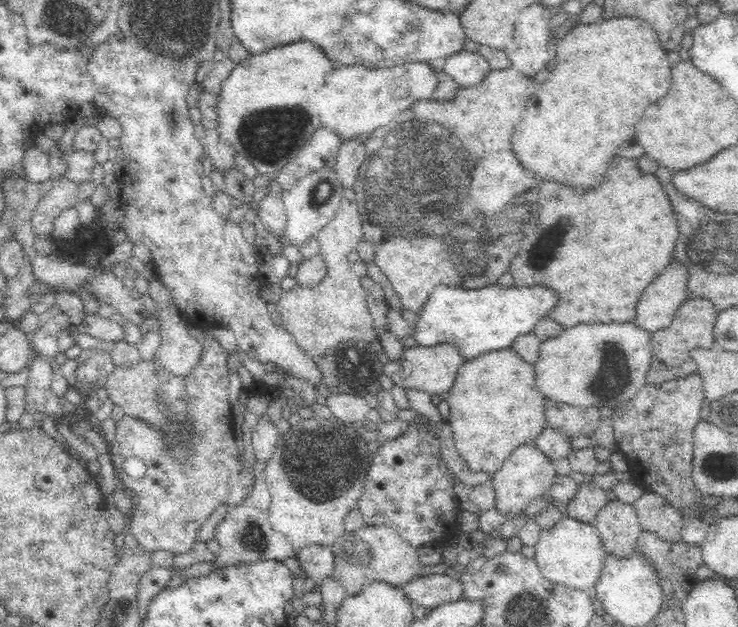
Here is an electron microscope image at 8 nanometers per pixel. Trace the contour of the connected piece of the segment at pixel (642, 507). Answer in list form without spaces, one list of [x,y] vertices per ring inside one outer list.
[[[648,490],[633,506],[642,528],[656,532],[664,539],[680,538],[683,519],[673,502]]]

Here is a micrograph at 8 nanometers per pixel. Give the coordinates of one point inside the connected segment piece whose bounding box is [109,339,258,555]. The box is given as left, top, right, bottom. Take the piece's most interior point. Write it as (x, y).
(193, 466)

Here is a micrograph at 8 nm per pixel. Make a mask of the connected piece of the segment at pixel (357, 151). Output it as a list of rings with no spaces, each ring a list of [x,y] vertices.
[[[348,137],[342,143],[334,168],[344,188],[355,186],[360,168],[366,159],[367,146],[362,137]]]

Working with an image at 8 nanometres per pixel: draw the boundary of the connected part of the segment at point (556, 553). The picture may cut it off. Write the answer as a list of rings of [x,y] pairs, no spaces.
[[[570,516],[554,525],[542,527],[538,542],[535,544],[535,552],[534,560],[545,578],[587,592],[593,592],[598,584],[608,553],[600,533],[592,523],[575,520]]]

